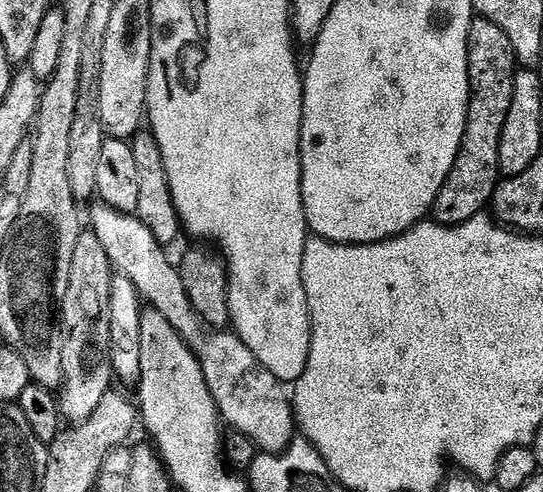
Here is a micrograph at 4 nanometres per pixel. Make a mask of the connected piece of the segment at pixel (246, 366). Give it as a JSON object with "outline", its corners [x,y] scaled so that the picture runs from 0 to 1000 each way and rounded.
{"outline":[[[190,411],[177,415],[173,429],[166,435],[168,453],[164,451],[164,457],[175,480],[192,496],[192,508],[199,512],[203,535],[219,559],[236,565],[249,577],[254,596],[274,618],[274,624],[295,634],[295,642],[304,642],[309,659],[317,659],[317,667],[324,667],[324,675],[331,675],[335,689],[348,699],[352,715],[365,724],[365,736],[372,742],[372,754],[383,772],[383,789],[401,825],[411,860],[436,880],[457,886],[457,894],[464,894],[481,921],[517,923],[521,915],[529,915],[545,888],[545,852],[536,795],[508,764],[501,764],[501,756],[494,756],[494,748],[486,748],[486,740],[479,740],[479,732],[471,732],[464,707],[457,707],[457,699],[449,699],[449,691],[442,691],[436,679],[416,667],[396,669],[390,675],[381,654],[363,638],[361,626],[355,624],[330,543],[309,533],[306,508],[254,441],[247,435],[230,435]]]}

